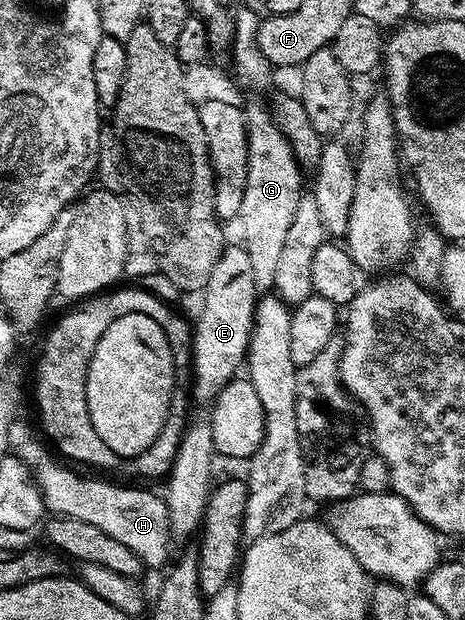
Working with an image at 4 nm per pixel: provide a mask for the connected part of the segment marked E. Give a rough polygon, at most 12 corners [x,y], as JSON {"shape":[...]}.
{"shape":[[226,244],[193,335],[191,397],[211,403],[244,366],[259,294]]}

